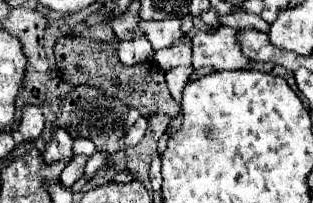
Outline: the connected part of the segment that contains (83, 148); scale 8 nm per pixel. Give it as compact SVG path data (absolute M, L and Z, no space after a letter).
M77 138L73 144L75 144L75 146L73 146L73 154L75 154L75 156L77 156L77 154L85 154L85 156L93 156L93 154L95 154L95 144L93 144L91 140Z

